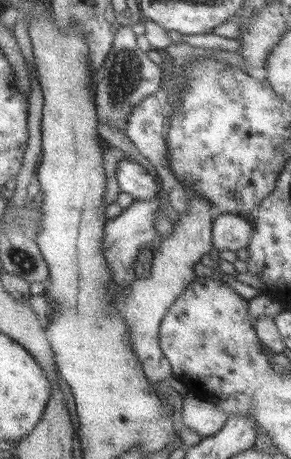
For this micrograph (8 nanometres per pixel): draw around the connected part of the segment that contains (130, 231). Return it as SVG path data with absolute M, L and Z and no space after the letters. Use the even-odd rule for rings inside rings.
M159 197L150 200L134 200L128 208L122 210L121 215L107 220L103 246L113 273L113 281L117 286L132 285L136 276L134 266L140 251L149 247L153 252L156 252L160 247L163 236L154 226L154 219L160 209L163 209L163 203Z

